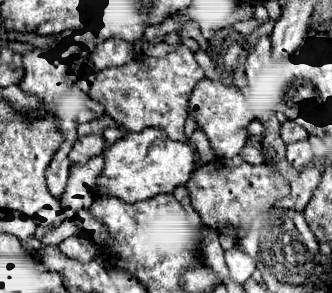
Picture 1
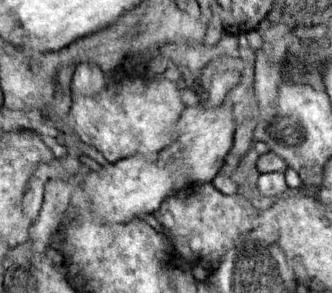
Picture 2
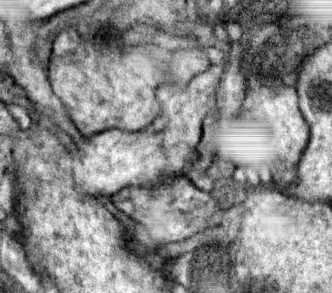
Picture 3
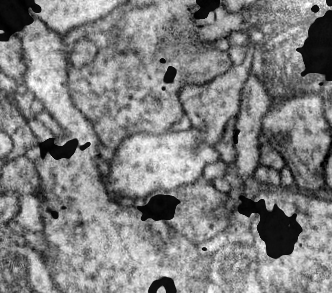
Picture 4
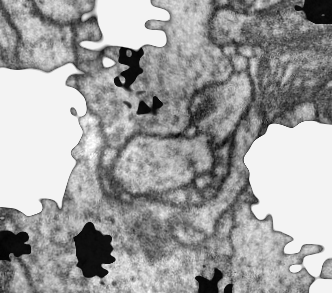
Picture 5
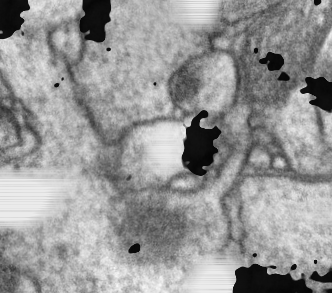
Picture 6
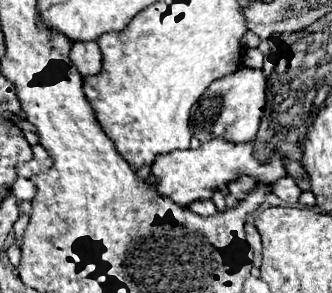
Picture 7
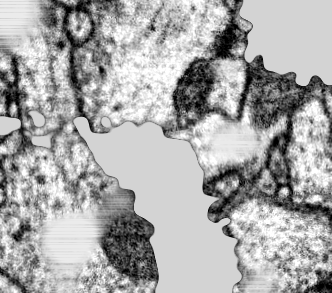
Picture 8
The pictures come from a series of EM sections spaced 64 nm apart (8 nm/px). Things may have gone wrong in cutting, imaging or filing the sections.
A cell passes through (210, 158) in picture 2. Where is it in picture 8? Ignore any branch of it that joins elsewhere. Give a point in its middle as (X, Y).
(218, 84)

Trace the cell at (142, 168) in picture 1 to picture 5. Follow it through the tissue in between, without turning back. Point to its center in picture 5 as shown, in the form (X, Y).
(146, 164)

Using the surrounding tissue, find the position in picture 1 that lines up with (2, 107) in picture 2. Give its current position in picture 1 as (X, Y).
(24, 85)

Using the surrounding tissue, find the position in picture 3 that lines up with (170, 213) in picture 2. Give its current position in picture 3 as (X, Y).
(131, 201)

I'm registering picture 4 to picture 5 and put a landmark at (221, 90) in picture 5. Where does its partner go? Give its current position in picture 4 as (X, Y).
(216, 80)

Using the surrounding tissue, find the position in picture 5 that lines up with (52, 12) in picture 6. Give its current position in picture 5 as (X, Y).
(82, 0)

